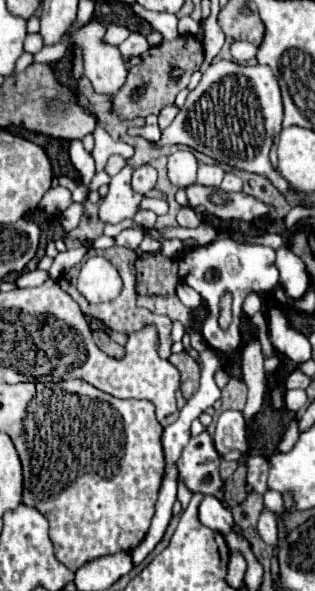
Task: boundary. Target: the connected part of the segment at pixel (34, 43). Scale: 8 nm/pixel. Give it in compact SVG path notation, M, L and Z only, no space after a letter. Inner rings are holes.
M40 33L28 35L28 37L26 37L26 41L24 41L24 51L26 51L26 53L36 55L42 47L44 47L44 39L42 39L42 35L40 35Z

